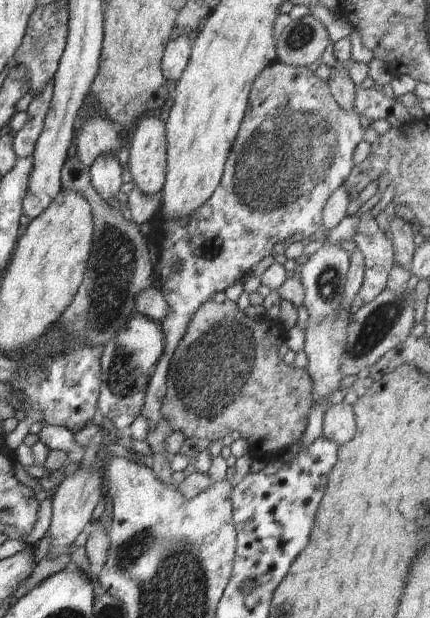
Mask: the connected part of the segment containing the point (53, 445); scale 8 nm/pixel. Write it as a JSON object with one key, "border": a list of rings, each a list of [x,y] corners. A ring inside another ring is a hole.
{"border":[[[44,425],[38,437],[49,450],[60,450],[66,454],[66,458],[78,465],[82,462],[85,446],[80,446],[75,440],[76,433],[70,432],[68,428],[60,426]]]}

